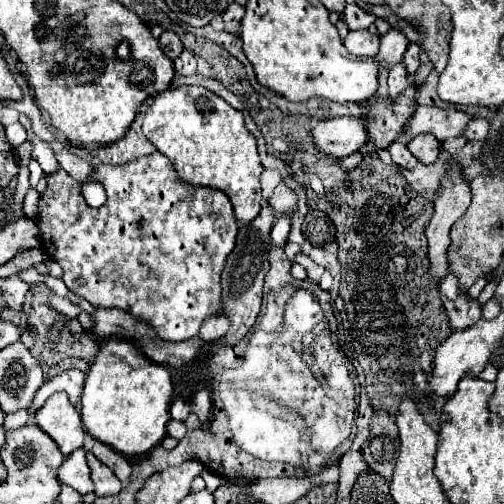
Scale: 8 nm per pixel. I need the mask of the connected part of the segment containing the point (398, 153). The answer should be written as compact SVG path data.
M402 140L392 142L392 144L388 146L388 150L390 150L390 154L392 154L394 164L398 164L398 166L406 166L406 164L412 160L412 154L408 152L408 148L406 148L406 144L404 144Z

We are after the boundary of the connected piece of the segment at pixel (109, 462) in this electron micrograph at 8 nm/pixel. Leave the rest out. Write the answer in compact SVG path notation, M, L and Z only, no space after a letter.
M94 442L94 446L92 446L92 452L94 452L94 456L98 456L108 468L114 470L114 474L118 476L118 480L120 480L124 486L128 486L130 474L132 474L132 466L130 466L130 462L128 462L122 454L114 452L114 450L108 448L106 444L96 444L96 442Z

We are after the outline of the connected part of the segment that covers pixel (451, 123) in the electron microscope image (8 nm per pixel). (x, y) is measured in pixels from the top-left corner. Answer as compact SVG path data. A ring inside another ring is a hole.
M418 106L404 126L404 136L412 138L416 134L434 134L440 142L452 136L462 136L468 114L456 108L434 108L434 106Z

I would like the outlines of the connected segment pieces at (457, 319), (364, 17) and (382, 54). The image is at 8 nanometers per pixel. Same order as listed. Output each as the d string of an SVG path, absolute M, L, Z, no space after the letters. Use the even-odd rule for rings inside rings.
M460 294L456 300L446 300L444 310L448 314L450 330L460 332L460 330L466 330L480 320L482 308L480 308L478 300L468 300L466 294Z
M346 4L346 10L344 10L342 18L344 18L344 22L348 24L350 30L362 30L362 28L368 28L368 26L374 24L374 20L376 20L374 14L364 12L358 4Z
M392 28L386 36L380 38L380 50L378 50L374 62L378 64L378 68L382 64L388 64L388 68L392 68L394 64L398 64L402 60L404 52L406 52L406 46L408 46L406 36L400 30Z

